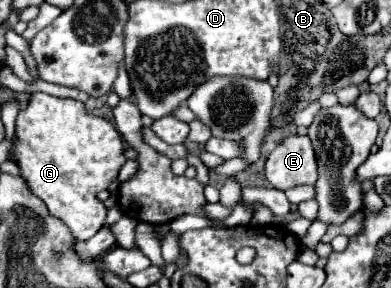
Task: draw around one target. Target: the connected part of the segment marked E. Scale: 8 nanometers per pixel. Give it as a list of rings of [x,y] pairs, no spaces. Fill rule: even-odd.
[[[306,135],[288,137],[270,153],[266,161],[266,179],[280,191],[298,185],[314,185],[316,155]]]

